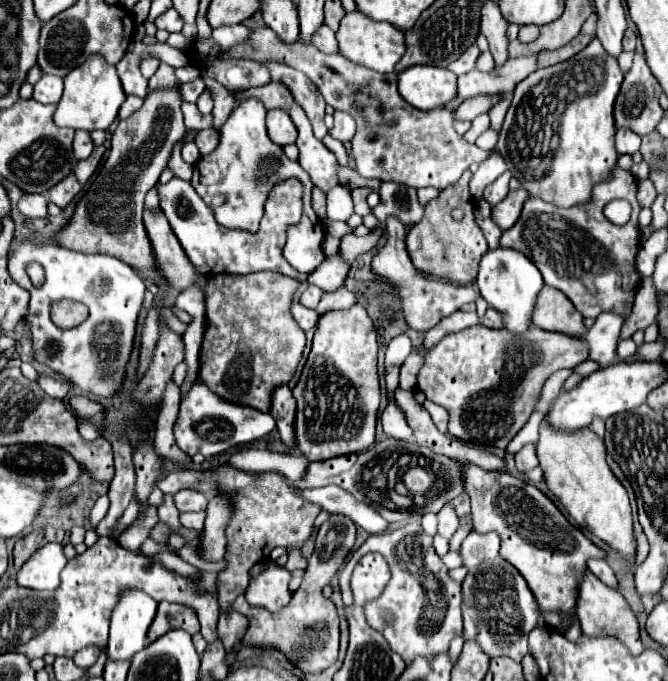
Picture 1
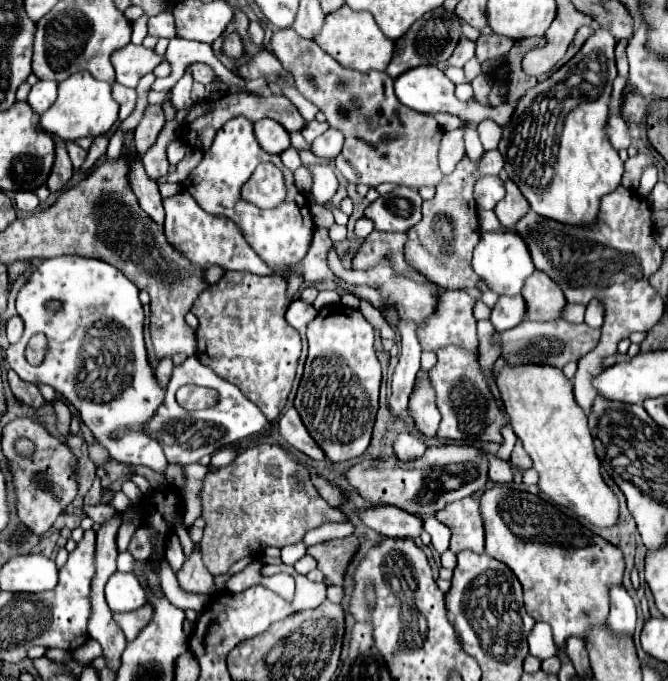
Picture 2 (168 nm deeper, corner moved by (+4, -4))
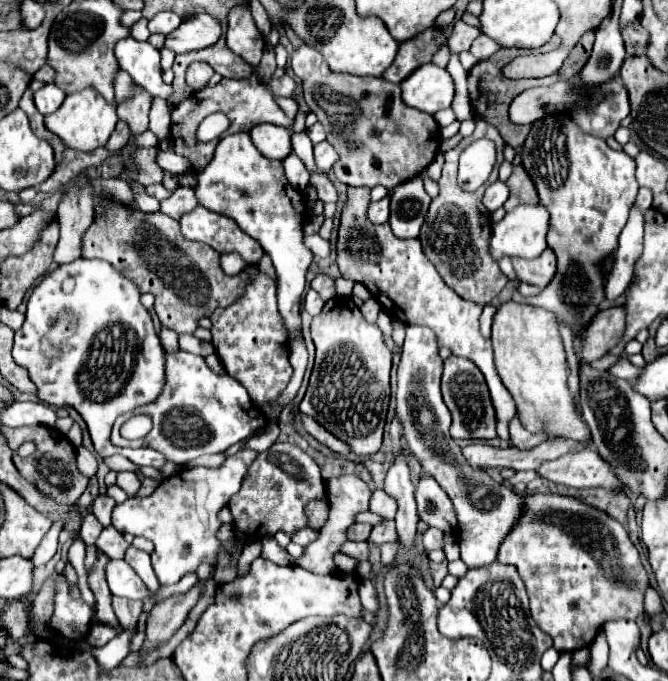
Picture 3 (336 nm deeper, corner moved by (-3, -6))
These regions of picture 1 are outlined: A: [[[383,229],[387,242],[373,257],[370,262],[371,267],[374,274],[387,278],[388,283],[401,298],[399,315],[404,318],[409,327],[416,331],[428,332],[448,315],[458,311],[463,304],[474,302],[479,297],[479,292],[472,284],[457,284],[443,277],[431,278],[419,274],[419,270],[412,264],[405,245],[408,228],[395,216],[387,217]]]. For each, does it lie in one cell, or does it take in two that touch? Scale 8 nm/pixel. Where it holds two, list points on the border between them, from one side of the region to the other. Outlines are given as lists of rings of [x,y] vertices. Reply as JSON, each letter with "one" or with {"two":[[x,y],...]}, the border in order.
{"A":"one"}

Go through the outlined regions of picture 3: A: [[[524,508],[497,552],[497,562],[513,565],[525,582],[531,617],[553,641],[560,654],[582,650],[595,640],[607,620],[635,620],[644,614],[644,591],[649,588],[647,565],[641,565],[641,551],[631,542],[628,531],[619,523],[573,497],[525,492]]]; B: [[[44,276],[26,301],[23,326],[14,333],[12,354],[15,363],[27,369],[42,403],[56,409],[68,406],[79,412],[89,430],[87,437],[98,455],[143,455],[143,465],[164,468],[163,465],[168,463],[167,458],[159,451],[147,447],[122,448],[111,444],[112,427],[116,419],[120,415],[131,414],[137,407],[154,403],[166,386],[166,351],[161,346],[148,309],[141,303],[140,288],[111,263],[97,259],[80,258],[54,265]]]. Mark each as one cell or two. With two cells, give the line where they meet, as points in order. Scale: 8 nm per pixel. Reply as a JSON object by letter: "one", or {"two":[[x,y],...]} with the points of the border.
{"A":"one","B":"one"}

